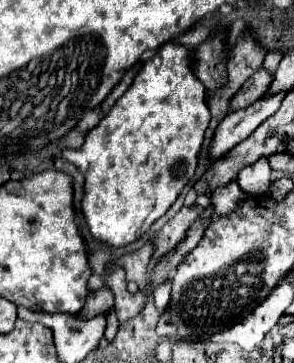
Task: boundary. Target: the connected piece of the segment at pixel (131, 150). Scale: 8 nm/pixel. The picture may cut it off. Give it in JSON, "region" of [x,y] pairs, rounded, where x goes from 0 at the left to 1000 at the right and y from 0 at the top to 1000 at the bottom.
{"region":[[[568,118],[520,163],[507,163],[452,234],[378,295],[378,306],[289,372],[289,394],[269,410],[221,410],[214,438],[241,444],[289,488],[289,532],[276,581],[316,658],[378,680],[425,680],[473,658],[568,576],[588,565],[622,510],[663,482],[677,410],[697,355],[711,344],[704,245],[650,207],[650,174],[636,174],[636,129]]]}

